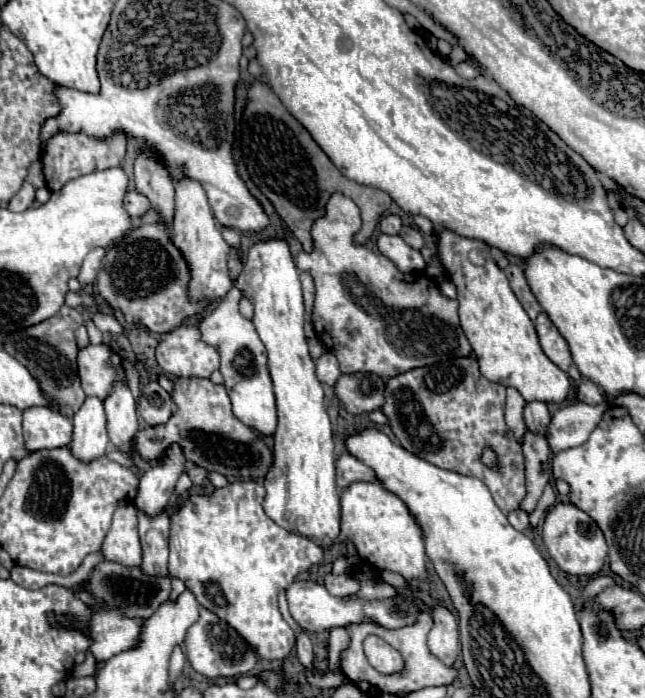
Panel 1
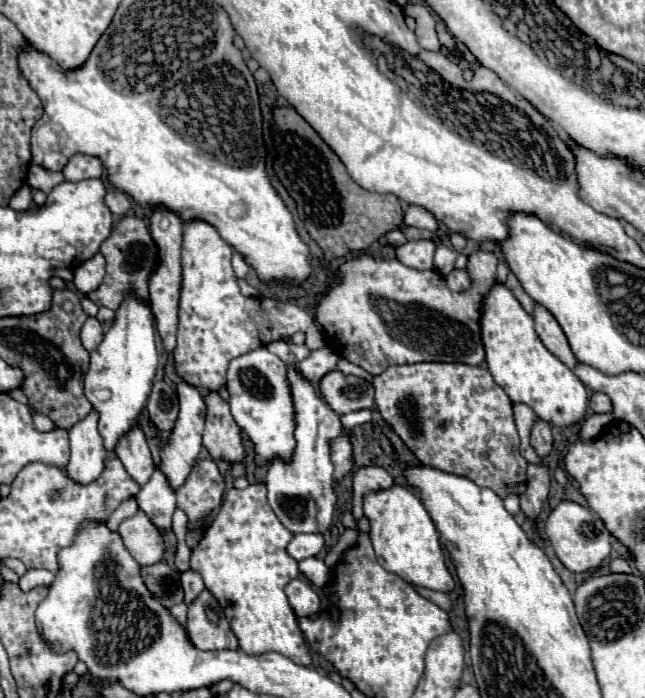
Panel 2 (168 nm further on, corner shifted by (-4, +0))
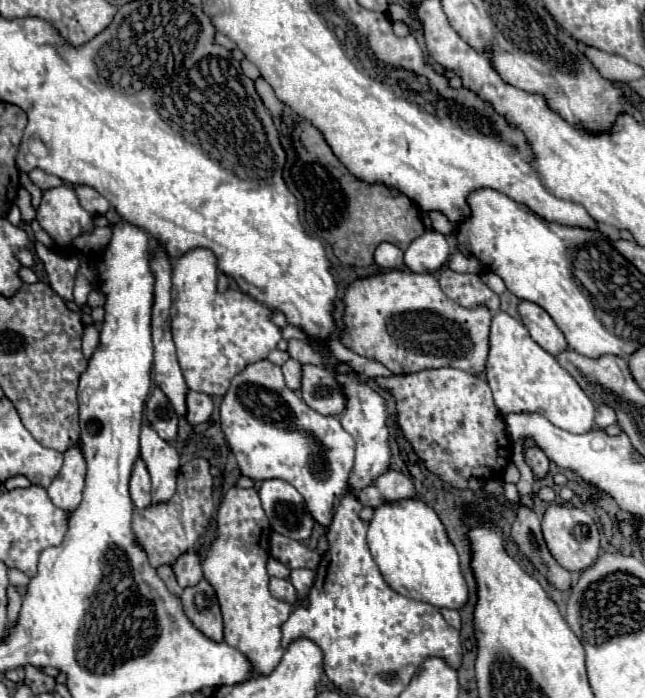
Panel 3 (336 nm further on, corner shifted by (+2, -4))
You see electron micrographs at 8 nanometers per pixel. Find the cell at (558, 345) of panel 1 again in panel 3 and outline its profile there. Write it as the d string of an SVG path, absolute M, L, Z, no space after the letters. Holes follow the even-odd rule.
M520 301L518 313L522 317L522 323L530 331L530 337L550 355L556 355L556 351L564 351L564 347L568 347L562 331L556 327L552 317L540 305Z

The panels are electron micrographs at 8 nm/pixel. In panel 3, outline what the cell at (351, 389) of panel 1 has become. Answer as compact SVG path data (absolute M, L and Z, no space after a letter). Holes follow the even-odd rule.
M302 365L300 393L304 403L320 415L340 415L346 407L344 393L334 375L318 365Z

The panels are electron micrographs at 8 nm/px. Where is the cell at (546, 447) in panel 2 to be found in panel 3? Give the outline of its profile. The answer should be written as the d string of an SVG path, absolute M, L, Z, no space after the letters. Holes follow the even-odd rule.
M536 445L528 447L526 453L524 453L524 457L526 457L526 463L530 465L530 469L532 469L532 473L534 473L536 479L544 479L544 477L548 475L548 471L550 471L550 461L548 461L548 457L544 455L544 451L540 451Z

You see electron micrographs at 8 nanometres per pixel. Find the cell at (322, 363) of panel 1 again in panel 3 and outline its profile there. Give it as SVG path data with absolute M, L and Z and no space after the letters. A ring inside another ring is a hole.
M288 359L280 369L282 369L282 373L284 373L284 381L286 381L286 387L288 389L292 389L292 391L296 391L296 389L300 389L300 363L298 361L294 361L294 359Z

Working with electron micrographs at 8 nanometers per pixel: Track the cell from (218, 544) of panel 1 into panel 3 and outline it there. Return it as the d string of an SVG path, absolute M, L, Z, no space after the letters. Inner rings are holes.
M232 487L218 507L216 523L218 535L204 559L204 577L216 589L224 617L224 641L250 661L254 675L270 675L284 655L284 649L280 647L280 623L288 619L294 605L274 599L268 591L268 525L258 491Z

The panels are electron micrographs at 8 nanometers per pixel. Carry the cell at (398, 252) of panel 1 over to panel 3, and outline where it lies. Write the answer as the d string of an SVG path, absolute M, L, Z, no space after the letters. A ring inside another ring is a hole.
M428 229L424 235L414 239L404 253L404 263L414 273L436 273L448 263L450 245L446 235L436 229Z

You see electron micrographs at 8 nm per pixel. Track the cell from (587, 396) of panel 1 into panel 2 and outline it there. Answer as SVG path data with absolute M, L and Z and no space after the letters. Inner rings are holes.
M592 393L592 397L590 397L590 411L594 411L594 413L606 413L606 411L612 411L610 397L604 395L604 393Z

